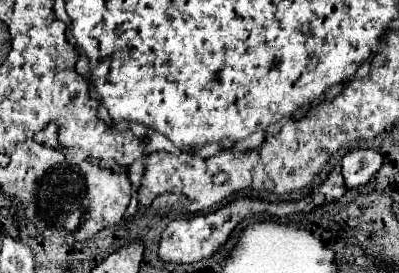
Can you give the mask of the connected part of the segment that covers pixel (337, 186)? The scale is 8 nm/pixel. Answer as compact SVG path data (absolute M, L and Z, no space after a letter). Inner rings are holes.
M335 167L335 171L327 177L327 181L323 185L319 185L319 189L315 189L319 193L323 193L327 197L327 201L339 201L343 195L345 195L345 181L343 181L343 175L341 175L341 169Z

